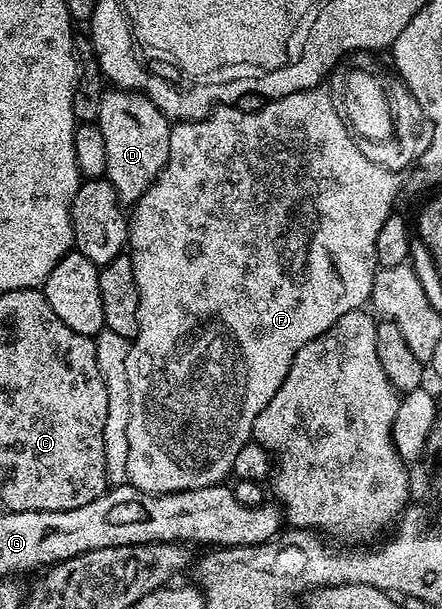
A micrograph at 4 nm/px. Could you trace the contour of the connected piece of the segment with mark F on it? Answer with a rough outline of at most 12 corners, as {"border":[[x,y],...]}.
{"border":[[315,88],[129,214],[127,482],[218,486],[404,178]]}

